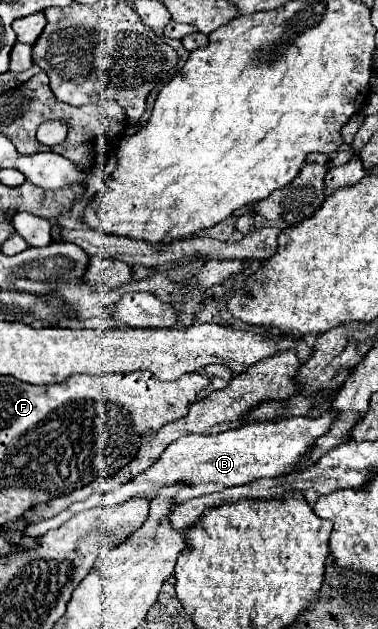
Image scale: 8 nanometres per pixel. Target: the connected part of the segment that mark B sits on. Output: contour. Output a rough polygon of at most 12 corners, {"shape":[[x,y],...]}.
{"shape":[[337,411],[185,435],[147,471],[47,521],[185,483],[177,501],[297,467]]}

